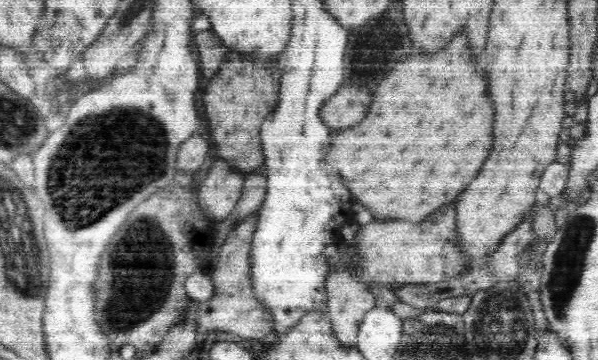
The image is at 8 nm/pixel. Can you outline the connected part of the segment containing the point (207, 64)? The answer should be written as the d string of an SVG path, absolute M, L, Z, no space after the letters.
M210 30L194 34L195 53L198 55L199 69L203 77L212 78L228 54L227 48L221 46L216 35Z

